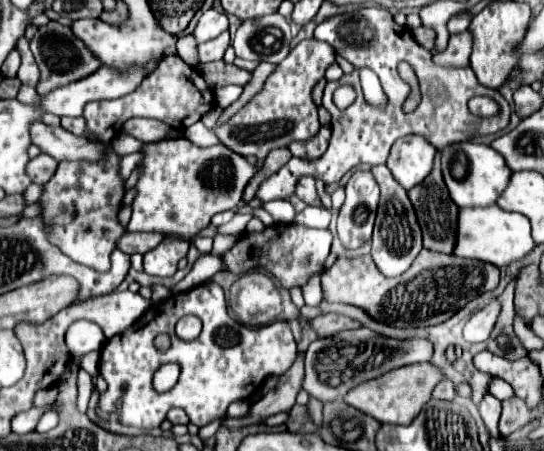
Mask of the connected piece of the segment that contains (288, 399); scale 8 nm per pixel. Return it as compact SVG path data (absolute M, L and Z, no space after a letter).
M298 353L294 365L278 377L278 383L274 389L270 389L260 401L256 401L250 407L248 417L244 419L226 419L226 427L244 427L250 423L260 423L264 417L280 413L280 411L290 411L292 405L296 403L296 395L302 389L302 379L304 379L304 353Z

